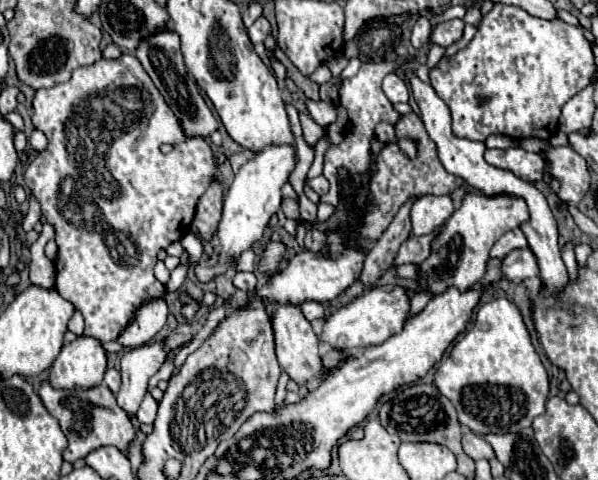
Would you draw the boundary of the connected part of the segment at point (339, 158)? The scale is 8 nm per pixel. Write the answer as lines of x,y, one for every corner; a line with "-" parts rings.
397,57
395,61
381,61
373,63
366,60
361,63
361,69
355,77
343,79
339,85
339,99
337,99
337,119
327,125
327,141
331,147
325,151
323,161
323,175
329,179
331,189
327,195
321,197
321,201
337,205
339,201
339,167
345,167
351,173
367,173
371,169
371,139
375,137
377,123
385,121
395,127
395,123
403,117
393,109
393,103
385,97
381,89
381,81
387,73
395,73
403,67
403,63
411,61
413,57

